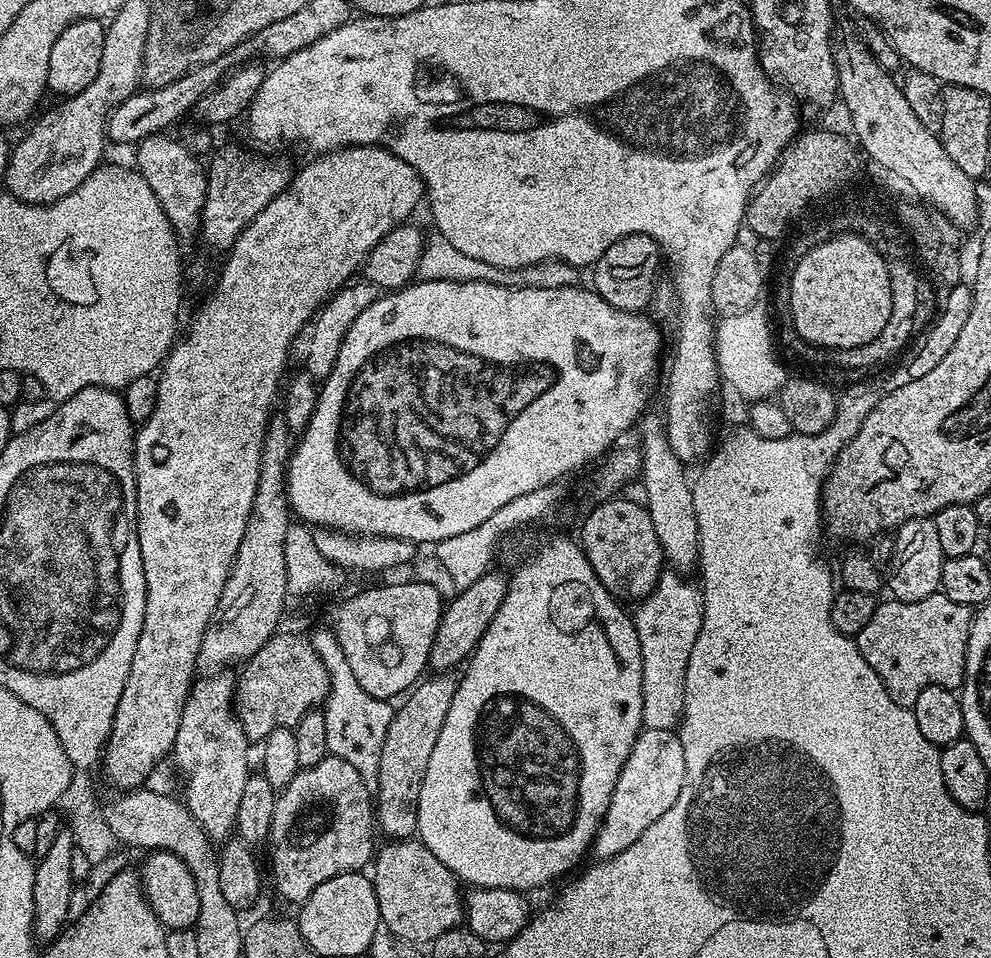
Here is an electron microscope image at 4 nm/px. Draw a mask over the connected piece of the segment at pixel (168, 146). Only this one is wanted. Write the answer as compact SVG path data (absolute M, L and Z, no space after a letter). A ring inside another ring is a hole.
M148 134L141 139L140 143L135 145L136 164L135 171L139 172L142 178L146 178L146 186L154 190L154 198L162 206L170 226L176 231L177 237L181 241L188 240L191 236L195 237L200 231L200 211L204 209L204 199L208 189L208 177L206 175L205 165L197 157L188 153L183 146L175 139L171 140L168 134Z

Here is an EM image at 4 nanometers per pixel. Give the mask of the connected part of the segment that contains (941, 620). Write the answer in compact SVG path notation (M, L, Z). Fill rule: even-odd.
M941 591L918 602L902 602L891 598L877 603L866 626L855 636L862 658L882 678L890 698L898 706L911 708L926 686L942 686L953 690L964 683L964 659L968 649L968 631L973 609L967 604L950 602Z

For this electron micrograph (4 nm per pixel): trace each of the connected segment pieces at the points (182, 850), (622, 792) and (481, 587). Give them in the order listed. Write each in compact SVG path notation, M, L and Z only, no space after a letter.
M147 788L131 789L121 793L110 806L105 807L106 818L112 834L119 843L124 843L138 848L148 848L147 850L157 850L174 853L174 855L182 862L186 863L187 869L194 875L194 884L198 893L198 910L204 912L204 916L235 916L237 910L234 910L230 903L227 902L222 895L218 874L219 866L216 859L212 841L198 826L198 822L190 814L187 805L181 799L156 792L154 790L146 790Z
M644 728L622 766L622 772L618 774L618 782L614 786L612 801L602 818L600 829L596 831L594 852L597 852L597 857L600 860L612 859L622 850L626 850L626 846L636 842L646 829L654 826L654 822L658 822L658 818L662 818L662 814L666 814L666 810L670 810L670 806L674 806L674 798L678 798L685 778L686 758L679 735L673 730Z
M496 570L486 571L472 586L457 591L445 603L444 613L438 622L438 630L434 634L434 646L430 646L429 669L444 674L449 670L456 670L452 668L459 669L467 661L478 646L482 634L486 634L494 614L500 609L502 598L506 598L508 581L507 575L503 576Z

